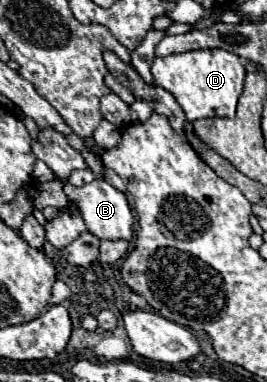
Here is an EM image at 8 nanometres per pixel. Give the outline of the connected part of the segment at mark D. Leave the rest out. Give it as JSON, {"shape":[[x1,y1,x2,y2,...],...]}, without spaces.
{"shape":[[220,48,194,50,194,52,156,58,152,64,152,74,156,84,176,98,188,122,212,116,232,118,236,114,236,102,242,94,246,78,246,70,240,58]]}

